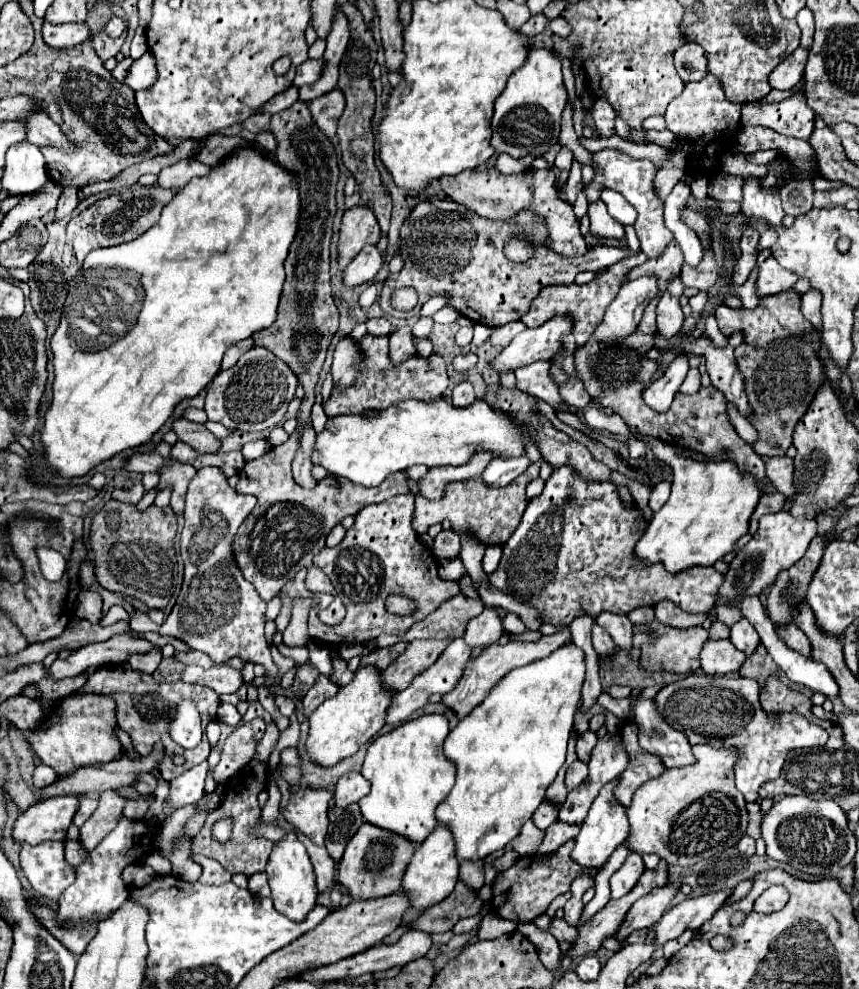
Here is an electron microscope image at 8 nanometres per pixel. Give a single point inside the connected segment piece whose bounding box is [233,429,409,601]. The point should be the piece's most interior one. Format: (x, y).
(288, 527)

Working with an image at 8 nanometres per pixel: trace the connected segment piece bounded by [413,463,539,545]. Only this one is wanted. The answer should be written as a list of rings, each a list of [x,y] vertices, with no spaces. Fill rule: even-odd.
[[[539,463],[529,465],[521,477],[513,479],[507,487],[503,489],[489,489],[481,483],[481,479],[467,479],[467,481],[457,481],[449,483],[445,487],[445,493],[439,500],[428,500],[417,494],[415,496],[415,510],[413,515],[413,529],[429,528],[436,523],[444,520],[451,521],[451,529],[455,533],[471,533],[481,541],[483,545],[503,545],[513,529],[517,529],[525,505],[527,505],[527,495],[525,495],[525,485],[539,475]]]

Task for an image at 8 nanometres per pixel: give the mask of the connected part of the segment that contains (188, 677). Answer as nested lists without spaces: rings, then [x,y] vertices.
[[[189,665],[189,667],[185,667],[185,671],[181,675],[181,681],[195,683],[195,685],[201,685],[201,687],[209,687],[217,695],[235,693],[243,685],[241,671],[229,669],[225,665],[215,665],[211,669],[203,669],[203,667]]]

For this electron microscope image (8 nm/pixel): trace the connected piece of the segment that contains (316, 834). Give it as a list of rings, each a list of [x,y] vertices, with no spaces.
[[[297,789],[281,815],[315,845],[325,845],[329,827],[327,807],[331,797],[333,793],[325,789]]]

